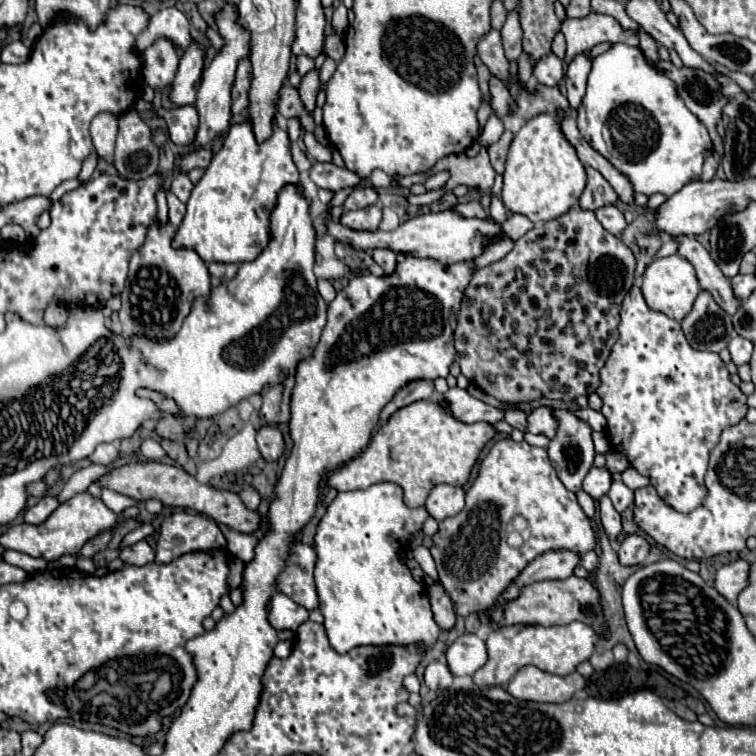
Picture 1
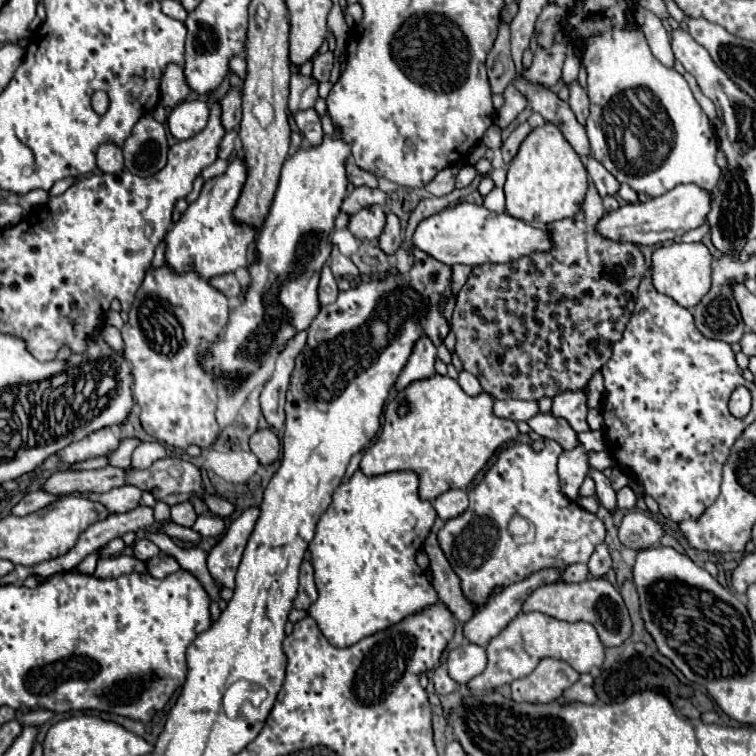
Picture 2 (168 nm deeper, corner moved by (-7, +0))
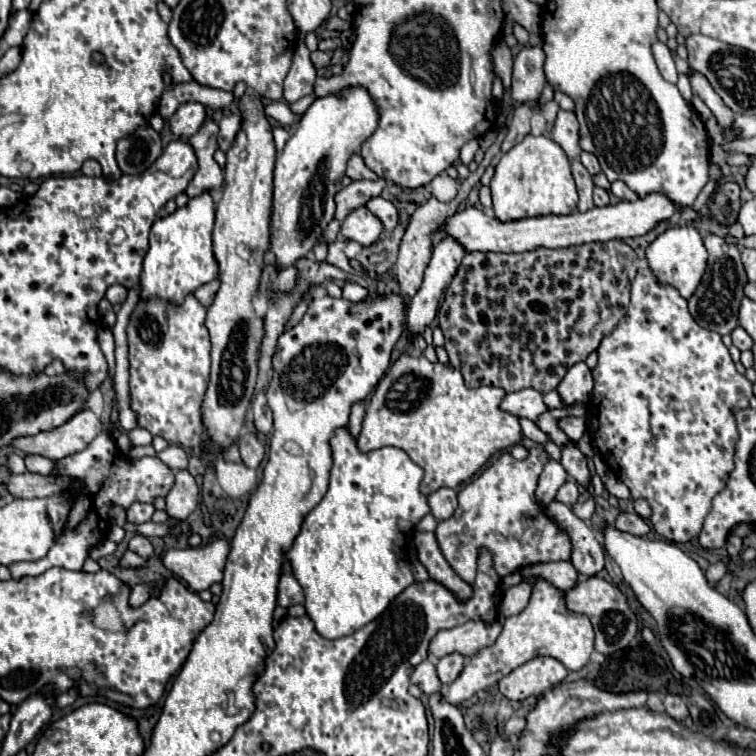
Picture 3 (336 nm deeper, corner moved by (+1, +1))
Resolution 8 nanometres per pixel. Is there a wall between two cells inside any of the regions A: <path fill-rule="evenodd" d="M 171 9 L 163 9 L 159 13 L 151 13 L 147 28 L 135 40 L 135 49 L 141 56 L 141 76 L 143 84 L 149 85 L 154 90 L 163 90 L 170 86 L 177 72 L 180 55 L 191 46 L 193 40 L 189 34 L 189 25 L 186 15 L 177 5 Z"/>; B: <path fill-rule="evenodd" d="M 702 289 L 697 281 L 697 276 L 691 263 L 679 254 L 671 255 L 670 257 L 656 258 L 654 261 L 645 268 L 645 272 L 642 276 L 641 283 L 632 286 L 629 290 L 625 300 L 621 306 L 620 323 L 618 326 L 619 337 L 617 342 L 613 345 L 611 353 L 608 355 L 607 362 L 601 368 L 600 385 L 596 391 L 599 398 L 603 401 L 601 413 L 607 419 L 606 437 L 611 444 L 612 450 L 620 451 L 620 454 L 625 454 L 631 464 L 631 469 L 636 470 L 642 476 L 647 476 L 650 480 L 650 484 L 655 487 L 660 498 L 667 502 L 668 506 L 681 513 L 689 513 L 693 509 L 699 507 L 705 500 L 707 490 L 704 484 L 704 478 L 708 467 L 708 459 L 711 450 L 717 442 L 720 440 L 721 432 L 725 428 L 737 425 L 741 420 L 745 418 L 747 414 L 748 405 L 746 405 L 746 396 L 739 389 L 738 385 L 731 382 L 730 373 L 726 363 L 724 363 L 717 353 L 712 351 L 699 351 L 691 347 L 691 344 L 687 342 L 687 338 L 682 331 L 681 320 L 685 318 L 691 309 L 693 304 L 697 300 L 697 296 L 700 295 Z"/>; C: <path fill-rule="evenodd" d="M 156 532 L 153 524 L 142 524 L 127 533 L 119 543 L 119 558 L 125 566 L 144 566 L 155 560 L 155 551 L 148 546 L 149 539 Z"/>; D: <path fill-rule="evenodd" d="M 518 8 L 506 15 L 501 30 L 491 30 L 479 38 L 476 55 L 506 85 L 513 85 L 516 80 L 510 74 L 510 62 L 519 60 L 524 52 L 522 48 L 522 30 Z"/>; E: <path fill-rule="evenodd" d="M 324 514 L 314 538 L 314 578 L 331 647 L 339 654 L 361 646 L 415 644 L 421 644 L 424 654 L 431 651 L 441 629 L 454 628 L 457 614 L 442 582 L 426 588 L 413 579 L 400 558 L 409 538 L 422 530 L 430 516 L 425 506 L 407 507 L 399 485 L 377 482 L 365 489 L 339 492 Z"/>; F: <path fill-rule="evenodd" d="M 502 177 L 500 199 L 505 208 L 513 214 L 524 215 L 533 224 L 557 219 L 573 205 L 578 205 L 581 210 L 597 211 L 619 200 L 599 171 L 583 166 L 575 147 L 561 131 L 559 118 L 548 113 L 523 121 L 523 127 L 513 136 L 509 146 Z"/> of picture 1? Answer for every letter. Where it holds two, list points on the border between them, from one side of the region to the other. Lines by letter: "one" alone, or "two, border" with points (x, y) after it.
A: two, border (140, 54), (161, 35), (166, 36), (175, 45), (180, 54)
B: two, border (639, 284), (642, 296), (651, 309), (661, 311), (679, 322)
C: two, border (148, 539), (138, 540), (121, 550)
D: two, border (500, 30), (503, 54), (510, 61)
E: two, border (426, 588), (425, 591), (433, 619), (441, 628)
F: two, border (586, 166), (585, 185), (578, 197), (577, 204)

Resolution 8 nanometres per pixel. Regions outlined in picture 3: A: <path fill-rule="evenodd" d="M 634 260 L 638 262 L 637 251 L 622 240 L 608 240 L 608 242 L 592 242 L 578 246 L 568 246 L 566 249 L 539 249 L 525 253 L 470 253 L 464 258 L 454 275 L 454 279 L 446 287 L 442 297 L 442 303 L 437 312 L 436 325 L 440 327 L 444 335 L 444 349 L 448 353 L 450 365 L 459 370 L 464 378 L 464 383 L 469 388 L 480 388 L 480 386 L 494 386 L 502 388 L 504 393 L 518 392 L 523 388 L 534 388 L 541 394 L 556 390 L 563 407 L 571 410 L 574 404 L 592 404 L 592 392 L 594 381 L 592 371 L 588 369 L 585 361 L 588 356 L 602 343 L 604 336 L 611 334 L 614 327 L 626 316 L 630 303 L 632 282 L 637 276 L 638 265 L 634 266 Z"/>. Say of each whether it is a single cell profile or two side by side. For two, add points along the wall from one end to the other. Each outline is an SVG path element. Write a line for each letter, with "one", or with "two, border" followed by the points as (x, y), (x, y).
A: two, border (584, 362), (578, 361), (575, 363), (565, 373), (555, 389)

